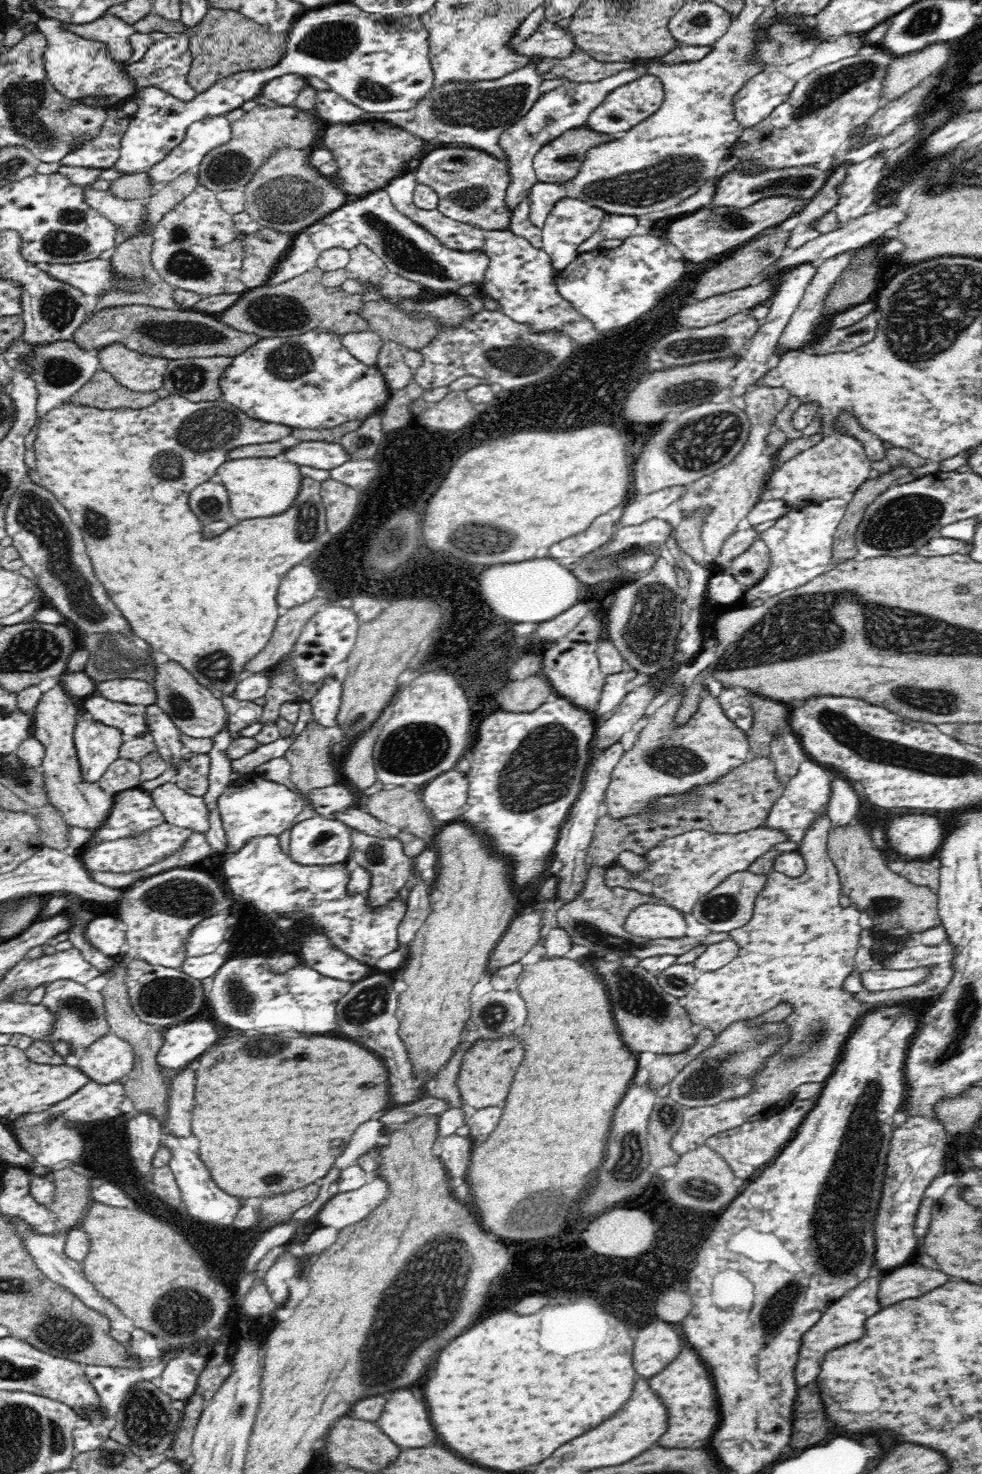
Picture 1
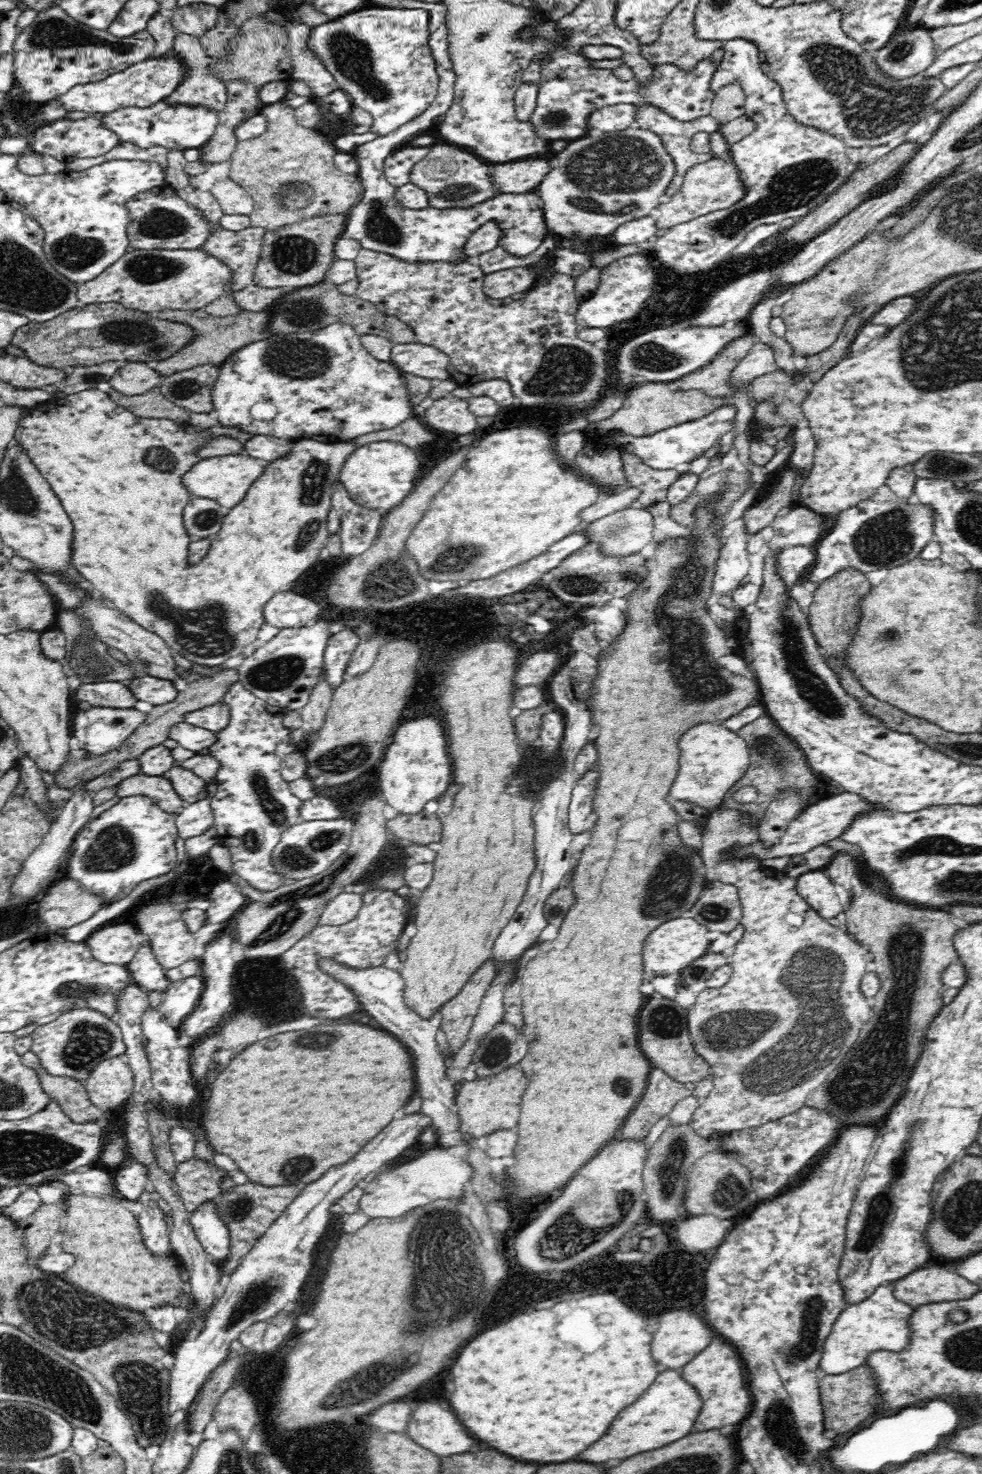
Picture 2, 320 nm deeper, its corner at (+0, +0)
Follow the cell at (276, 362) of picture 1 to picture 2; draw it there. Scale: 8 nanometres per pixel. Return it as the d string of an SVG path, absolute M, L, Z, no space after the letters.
M343 322L329 324L314 332L276 333L274 336L253 342L237 350L219 367L219 375L212 391L212 402L213 410L218 414L217 419L223 427L234 427L237 432L248 434L248 436L264 434L287 440L314 439L324 441L326 444L352 441L368 433L388 430L414 416L413 405L409 399L408 387L402 371L391 361L376 360L376 357L372 356L361 343L361 334L355 331L353 325Z

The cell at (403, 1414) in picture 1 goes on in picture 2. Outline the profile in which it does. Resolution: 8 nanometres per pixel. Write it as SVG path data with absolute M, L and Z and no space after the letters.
M420 1402L408 1424L408 1434L420 1446L438 1456L474 1452L478 1442L468 1436L454 1412L444 1410L436 1402Z

